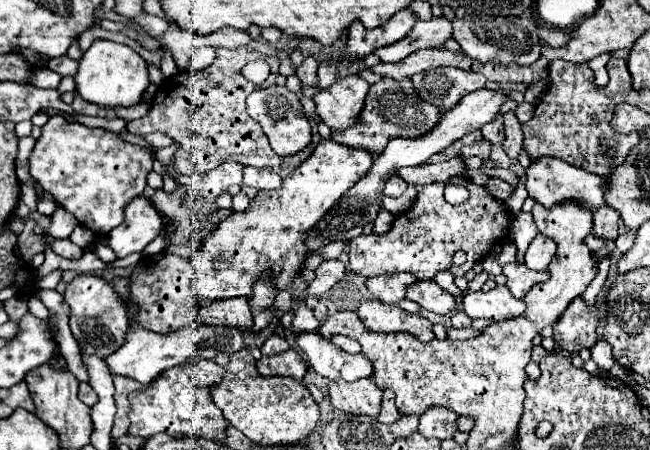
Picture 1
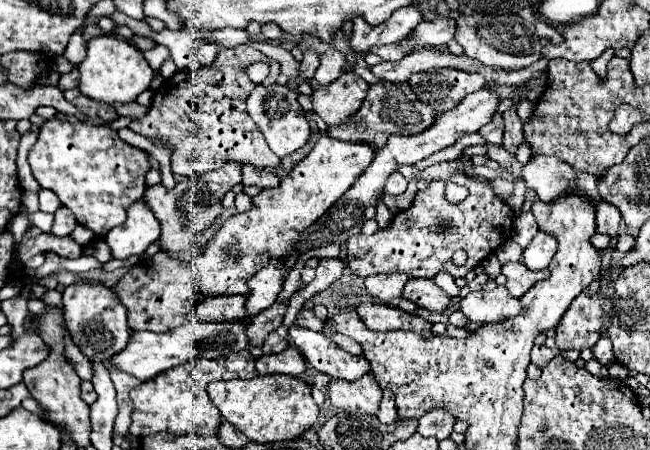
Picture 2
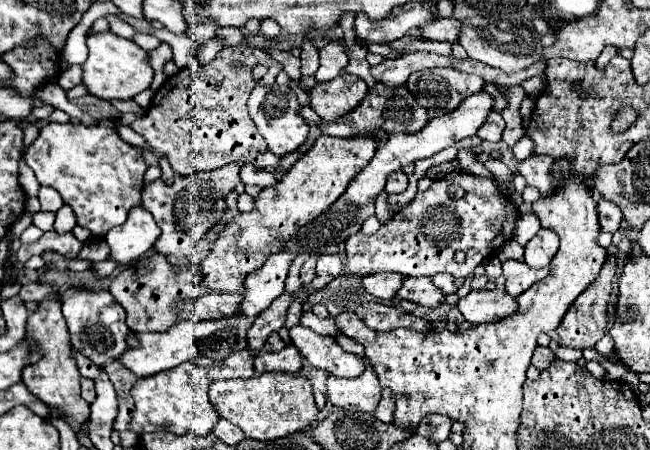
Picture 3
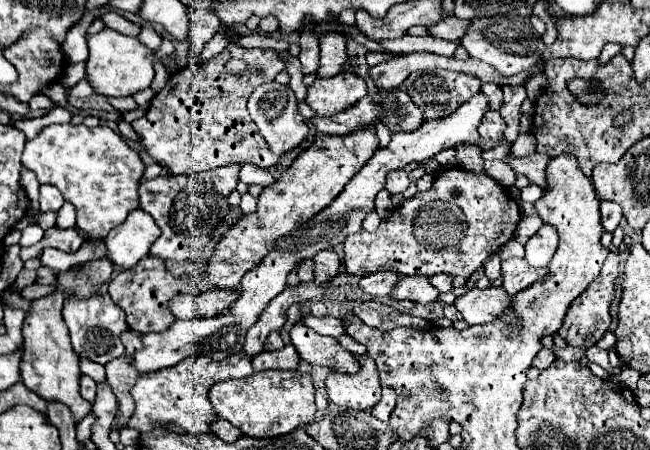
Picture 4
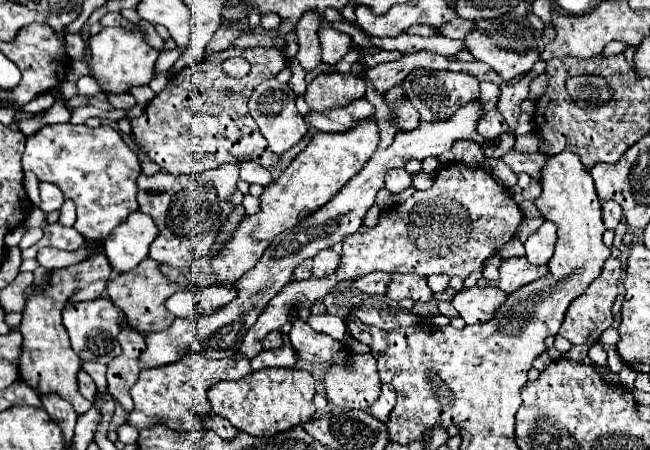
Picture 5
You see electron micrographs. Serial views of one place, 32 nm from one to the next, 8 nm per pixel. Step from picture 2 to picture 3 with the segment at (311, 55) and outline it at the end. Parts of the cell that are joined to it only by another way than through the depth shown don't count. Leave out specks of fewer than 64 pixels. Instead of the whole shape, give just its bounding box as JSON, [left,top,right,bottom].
[300,38,320,76]

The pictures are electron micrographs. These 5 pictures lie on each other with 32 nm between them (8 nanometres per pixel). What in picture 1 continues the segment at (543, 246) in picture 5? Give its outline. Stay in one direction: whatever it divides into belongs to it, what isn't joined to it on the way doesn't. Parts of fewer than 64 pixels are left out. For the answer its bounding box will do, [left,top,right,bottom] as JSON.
[524,234,556,270]

